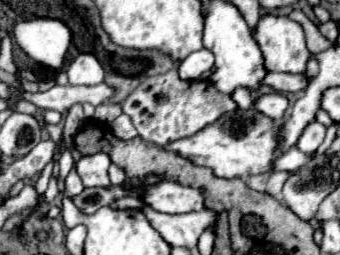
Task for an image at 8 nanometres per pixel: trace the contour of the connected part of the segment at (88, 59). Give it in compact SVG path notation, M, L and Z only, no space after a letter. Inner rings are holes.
M79 54L67 68L67 76L73 86L97 86L103 82L103 68L93 54Z

